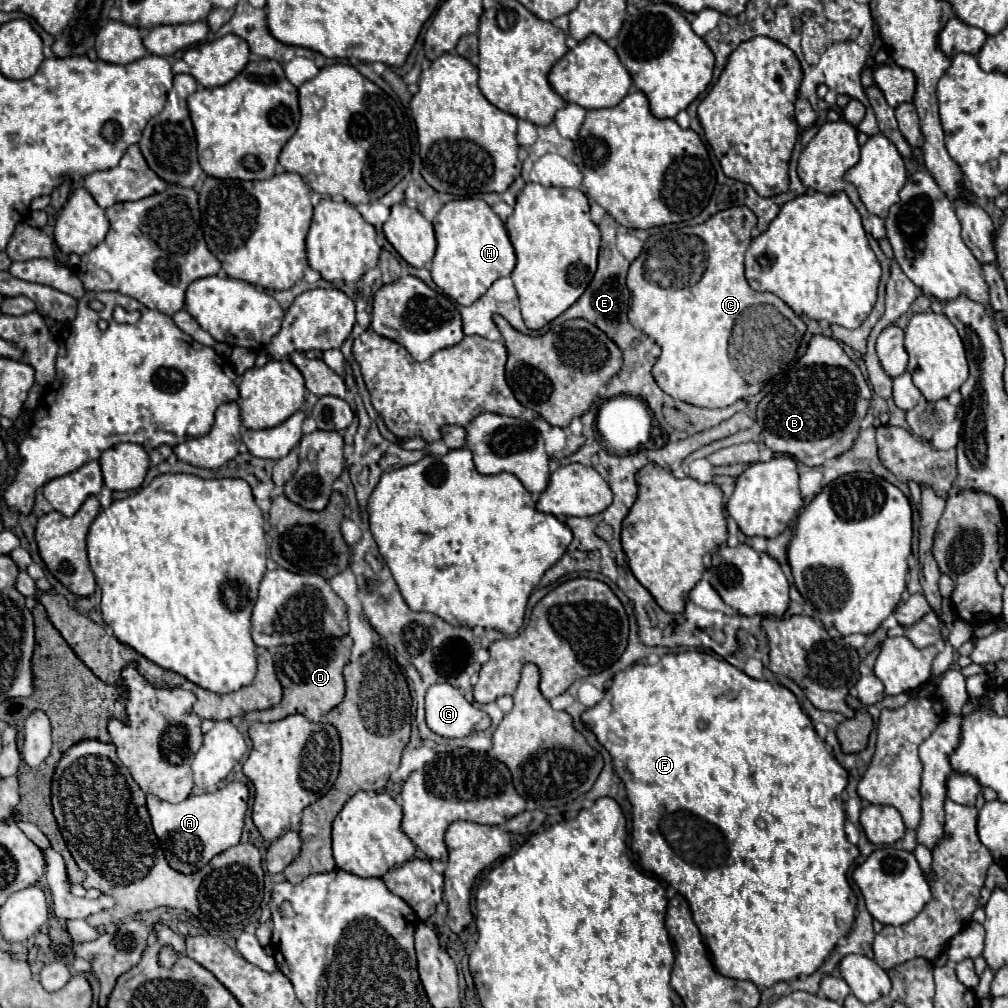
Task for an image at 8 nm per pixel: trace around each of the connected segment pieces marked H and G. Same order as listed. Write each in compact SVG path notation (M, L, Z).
M456 199L446 203L440 213L434 217L432 221L434 231L436 231L436 255L432 259L432 281L454 301L458 301L460 305L472 305L478 297L482 297L488 287L500 279L500 277L508 277L516 265L516 255L514 255L514 247L508 239L506 227L502 223L502 219L490 209L490 205L482 199Z
M432 685L426 693L426 725L440 737L466 737L474 731L486 731L490 717L470 705L464 695L448 685Z

